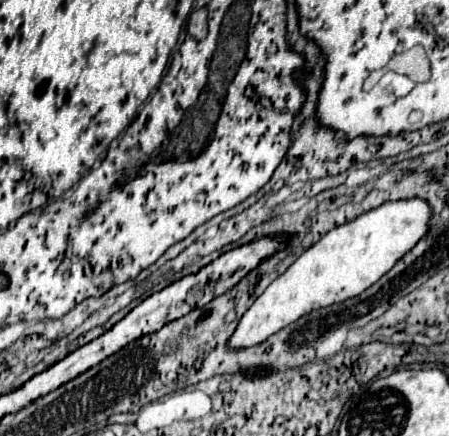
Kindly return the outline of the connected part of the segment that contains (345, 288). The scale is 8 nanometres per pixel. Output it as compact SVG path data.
M423 199L389 201L381 207L359 215L357 219L335 227L315 245L311 245L283 275L279 275L265 293L243 315L237 331L233 333L229 347L245 349L263 343L273 333L281 331L299 317L357 297L375 281L379 281L413 245L425 237L431 209Z

